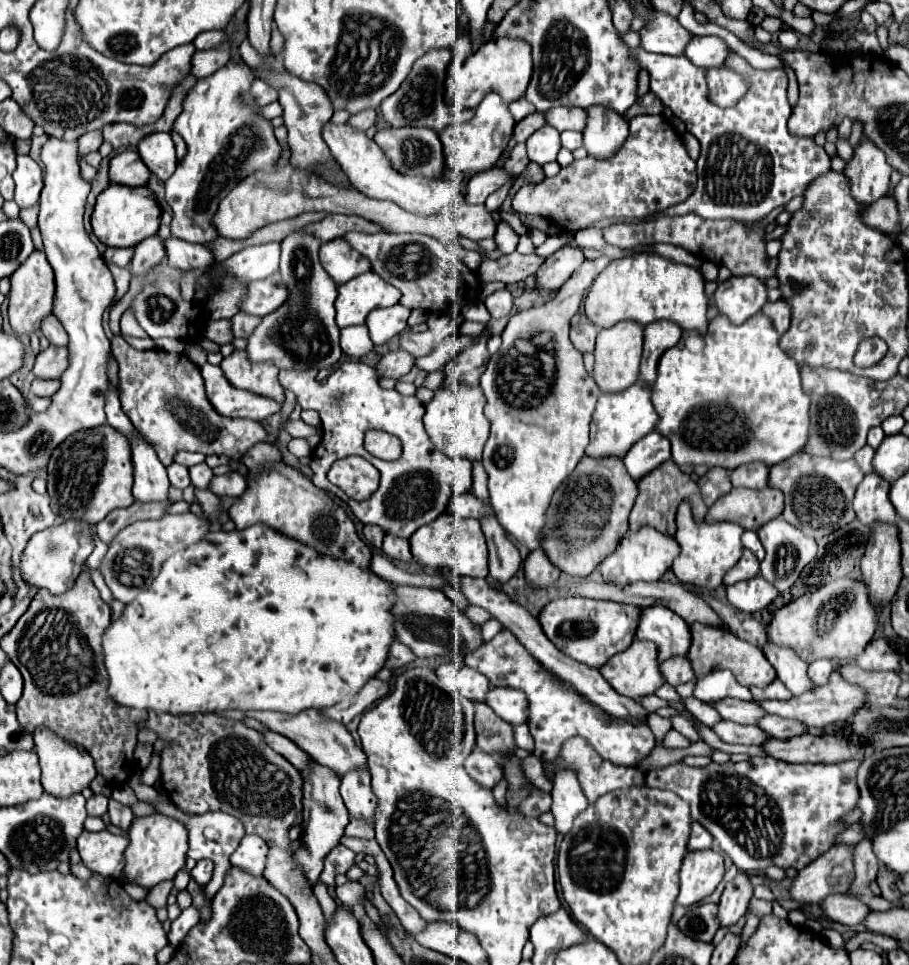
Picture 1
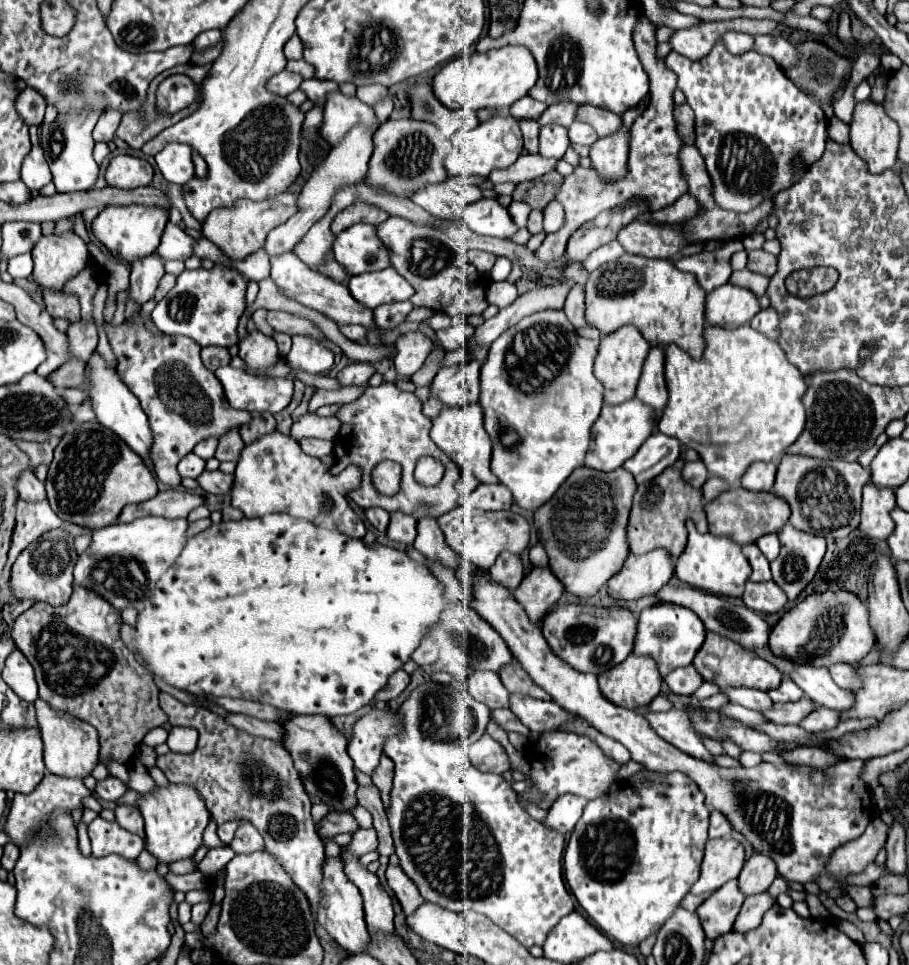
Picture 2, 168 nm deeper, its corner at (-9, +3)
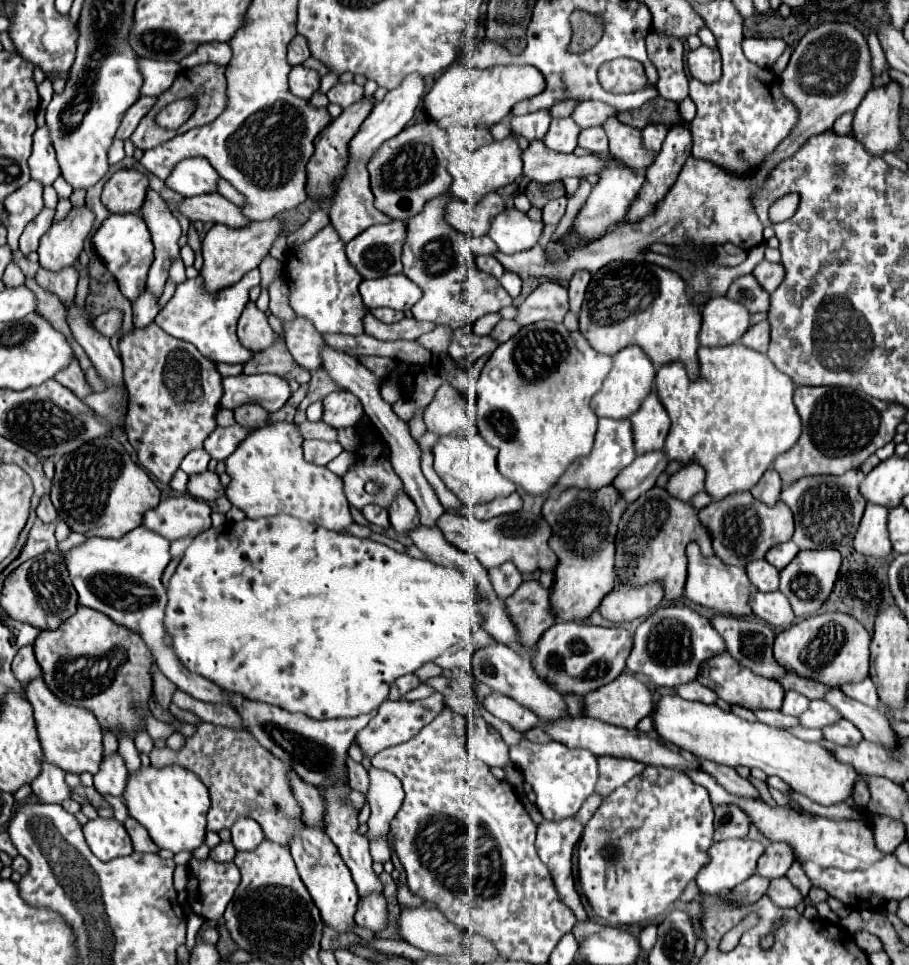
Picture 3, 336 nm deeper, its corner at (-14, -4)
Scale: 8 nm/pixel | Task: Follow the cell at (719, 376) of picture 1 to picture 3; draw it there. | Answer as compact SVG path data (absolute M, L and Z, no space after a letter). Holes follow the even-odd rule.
M734 343L734 345L726 345L726 347L700 347L698 349L698 361L700 361L700 375L696 381L690 381L688 375L686 375L686 369L682 363L668 363L668 365L662 365L658 375L656 375L656 395L660 399L660 403L664 405L672 425L670 425L670 433L666 437L666 445L664 445L664 453L670 461L680 461L680 463L698 463L700 467L704 467L706 471L706 483L704 483L704 491L714 499L714 501L720 501L724 499L726 495L730 493L738 493L738 491L750 491L758 479L764 475L764 471L770 467L770 463L774 461L776 455L788 451L800 437L800 417L798 417L798 411L792 403L792 395L794 395L794 383L792 379L788 379L788 375L784 375L782 371L778 371L774 367L774 363L764 355L764 353L758 353L758 351L752 351L748 347L744 347L742 343Z

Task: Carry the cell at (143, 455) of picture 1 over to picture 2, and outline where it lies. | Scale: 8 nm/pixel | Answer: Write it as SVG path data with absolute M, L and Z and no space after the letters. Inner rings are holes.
M93 352L91 360L91 400L95 404L95 414L99 424L103 424L105 428L113 430L119 438L123 438L127 442L127 446L145 460L147 466L151 466L151 448L153 448L153 432L149 426L149 420L145 416L145 412L141 410L139 400L131 394L131 390L119 380L115 370L109 370L105 360L101 358L101 354Z

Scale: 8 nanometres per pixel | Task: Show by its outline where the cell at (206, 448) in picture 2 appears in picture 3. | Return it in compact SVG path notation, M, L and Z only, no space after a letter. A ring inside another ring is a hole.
M238 423L230 425L230 427L216 427L208 439L204 441L204 449L210 453L212 459L226 459L230 453L234 453L234 449L238 447L238 443L244 441L244 437L248 435L248 427L242 427Z

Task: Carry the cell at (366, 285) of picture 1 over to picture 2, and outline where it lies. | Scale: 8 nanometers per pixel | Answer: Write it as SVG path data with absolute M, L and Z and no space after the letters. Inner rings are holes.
M393 268L351 276L347 288L351 296L369 310L375 310L381 304L409 300L413 296L413 286Z

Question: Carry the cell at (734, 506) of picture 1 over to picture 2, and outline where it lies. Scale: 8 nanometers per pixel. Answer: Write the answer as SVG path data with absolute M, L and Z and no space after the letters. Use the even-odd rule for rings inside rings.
M731 488L719 494L715 500L705 504L705 512L709 520L709 532L717 532L721 536L727 534L733 540L739 540L741 546L755 542L763 534L777 532L791 516L791 508L785 498L773 492L749 492L745 488Z

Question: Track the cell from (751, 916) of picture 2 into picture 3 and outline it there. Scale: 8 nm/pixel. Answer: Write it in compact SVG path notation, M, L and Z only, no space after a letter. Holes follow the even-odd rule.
M788 877L772 879L766 895L768 895L770 899L774 899L774 903L780 905L780 907L796 907L796 905L802 901L800 891L788 881Z

